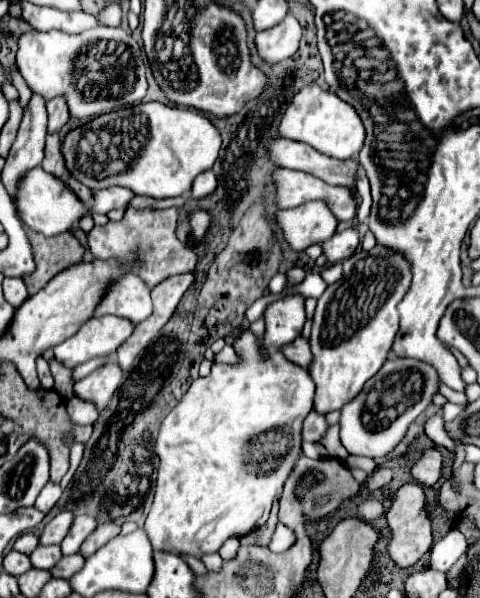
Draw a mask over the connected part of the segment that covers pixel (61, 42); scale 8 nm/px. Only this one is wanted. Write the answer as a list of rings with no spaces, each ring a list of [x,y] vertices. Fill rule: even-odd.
[[[101,26],[81,34],[33,30],[17,38],[17,68],[29,88],[43,98],[65,96],[71,116],[81,120],[139,104],[147,94],[145,58],[133,36],[121,28]]]

